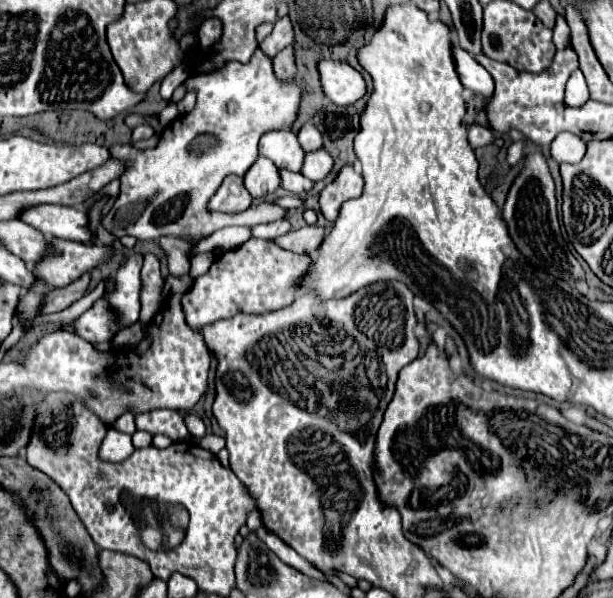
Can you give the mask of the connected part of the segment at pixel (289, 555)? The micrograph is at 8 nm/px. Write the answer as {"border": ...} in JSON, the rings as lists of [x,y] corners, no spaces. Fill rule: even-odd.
{"border":[[[260,527],[256,533],[260,533],[260,539],[262,539],[262,541],[280,557],[280,561],[284,561],[286,565],[298,569],[298,571],[304,573],[306,577],[314,577],[314,579],[318,579],[318,581],[328,581],[322,571],[318,571],[310,561],[306,561],[304,557],[300,557],[292,547],[284,545],[284,541],[280,541],[278,537],[272,537],[272,533],[268,533],[268,529],[262,529],[262,527]]]}

